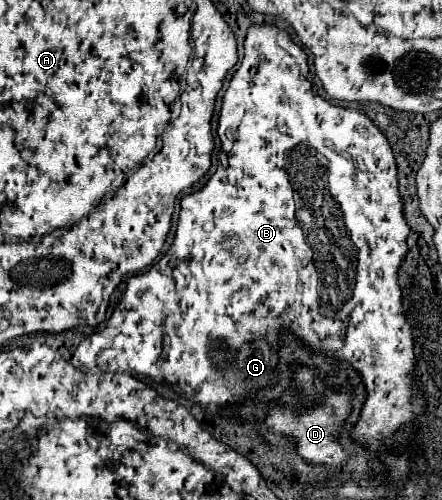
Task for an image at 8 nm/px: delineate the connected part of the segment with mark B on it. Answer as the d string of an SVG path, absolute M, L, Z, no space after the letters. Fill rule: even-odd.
M272 25L248 29L243 61L223 97L217 134L222 150L228 154L228 167L218 167L200 191L182 197L178 235L168 253L146 273L126 281L120 307L112 311L102 331L78 345L78 361L88 369L112 363L172 387L188 385L196 393L190 399L202 403L210 415L216 415L228 405L242 401L234 399L234 391L226 389L224 379L212 369L210 343L218 337L226 339L234 353L244 343L258 339L268 339L272 347L278 347L278 331L288 327L310 349L336 355L360 371L368 397L352 437L378 451L392 435L392 421L406 423L424 411L418 389L410 385L414 343L408 321L402 315L398 287L398 265L408 251L406 237L410 229L402 215L396 163L386 137L364 113L322 99L310 81L306 53L286 31L278 31ZM230 127L236 129L234 141L225 138ZM292 181L302 181L302 227L296 217L298 205Z

